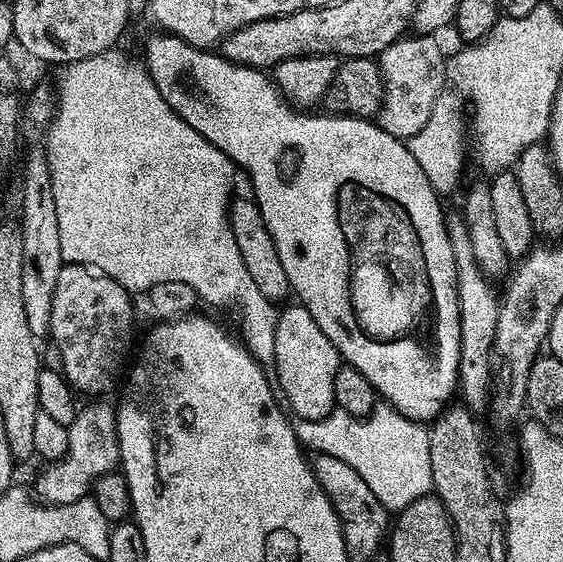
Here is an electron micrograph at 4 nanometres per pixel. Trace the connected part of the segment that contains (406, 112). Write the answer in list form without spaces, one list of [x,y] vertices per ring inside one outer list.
[[[408,34],[394,41],[378,57],[384,79],[384,107],[378,113],[378,123],[386,134],[407,142],[426,122],[446,88],[446,52],[440,49],[432,34]]]

